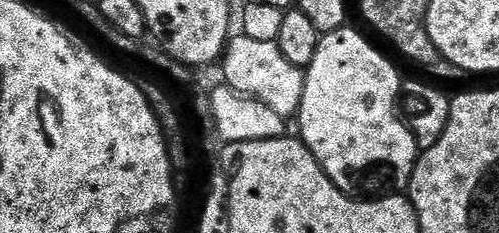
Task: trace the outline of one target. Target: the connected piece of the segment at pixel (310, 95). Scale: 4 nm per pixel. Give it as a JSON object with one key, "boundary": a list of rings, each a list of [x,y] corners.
{"boundary":[[[346,26],[322,35],[319,46],[315,50],[315,58],[309,63],[308,68],[304,69],[304,73],[305,89],[303,90],[300,109],[295,117],[296,123],[301,123],[299,139],[301,143],[309,147],[309,153],[319,162],[319,166],[325,171],[327,178],[331,178],[331,182],[338,190],[354,198],[380,198],[404,193],[409,187],[413,171],[417,169],[419,149],[413,137],[413,131],[404,119],[401,121],[401,116],[397,113],[397,95],[401,92],[401,76],[397,73],[396,66],[367,37],[360,36],[352,26]]]}

